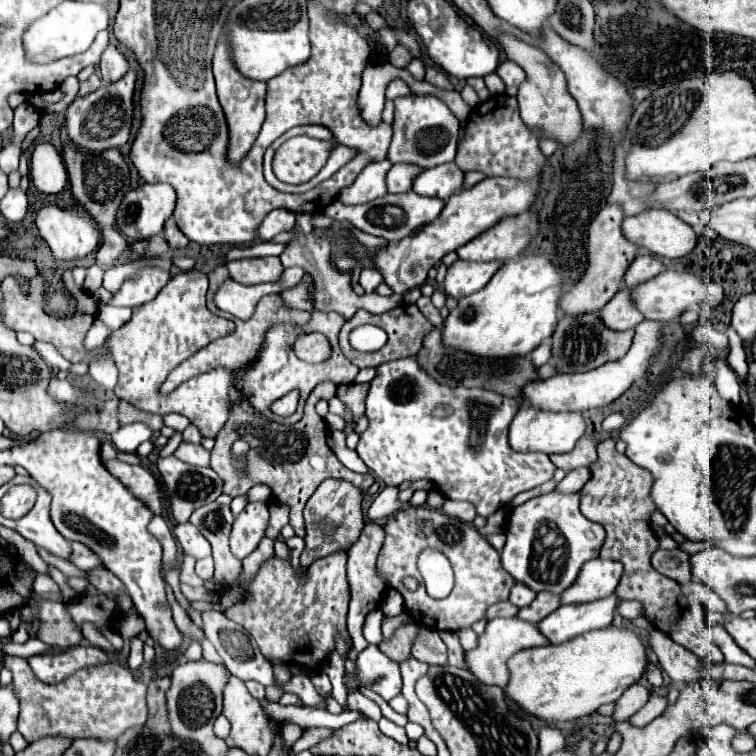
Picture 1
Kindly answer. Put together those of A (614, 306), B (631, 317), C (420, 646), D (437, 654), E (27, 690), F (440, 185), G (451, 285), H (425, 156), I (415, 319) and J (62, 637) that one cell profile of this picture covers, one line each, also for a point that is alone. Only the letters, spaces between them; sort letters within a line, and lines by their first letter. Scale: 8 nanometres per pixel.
A B
C D
E
F
G
H
I
J

